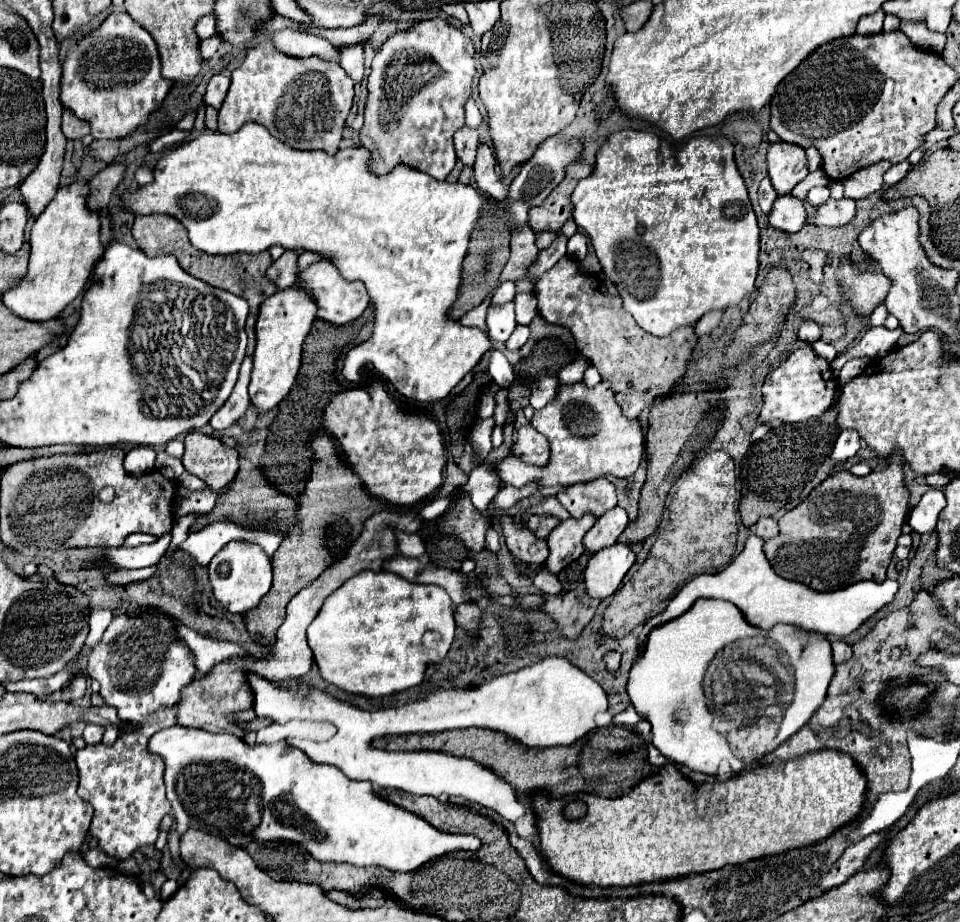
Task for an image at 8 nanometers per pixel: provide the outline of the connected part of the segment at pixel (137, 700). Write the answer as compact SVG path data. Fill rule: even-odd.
M158 612L140 618L130 618L126 614L114 616L110 626L106 628L100 642L92 648L86 664L88 676L100 682L100 694L106 704L118 708L118 717L124 724L130 724L130 730L119 733L112 746L98 744L98 746L84 746L76 752L76 764L80 774L78 796L84 798L94 806L94 816L90 824L90 836L98 838L100 848L108 856L116 856L126 860L132 852L142 846L150 846L158 838L160 820L170 814L170 802L162 788L162 762L156 756L150 756L146 744L158 731L176 724L177 704L180 702L180 692L188 686L194 678L194 658L190 656L184 644L174 640L174 628L170 616Z

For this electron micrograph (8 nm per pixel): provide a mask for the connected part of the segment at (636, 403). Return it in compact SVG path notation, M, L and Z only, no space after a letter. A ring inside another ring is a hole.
M560 258L536 282L538 312L550 324L566 326L580 350L598 368L602 380L610 382L620 394L618 402L626 416L638 416L644 408L654 406L668 394L676 380L688 370L688 360L696 344L694 328L686 326L666 338L654 338L644 332L634 318L622 310L622 298L606 292L598 278L586 278L574 260Z

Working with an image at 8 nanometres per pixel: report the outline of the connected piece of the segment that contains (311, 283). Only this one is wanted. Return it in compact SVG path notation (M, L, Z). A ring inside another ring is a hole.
M322 256L318 260L318 264L314 262L306 270L302 270L296 286L302 288L316 302L316 306L318 306L316 316L320 320L326 320L326 322L332 322L332 324L338 324L338 326L356 320L368 308L368 304L370 304L370 296L368 296L364 284L358 282L358 280L350 282L350 280L342 278L342 274L338 272L338 268L326 256Z

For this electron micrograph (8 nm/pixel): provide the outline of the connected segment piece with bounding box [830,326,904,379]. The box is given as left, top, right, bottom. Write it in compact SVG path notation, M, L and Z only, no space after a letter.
M876 326L876 328L870 328L856 346L852 346L850 350L837 356L831 363L832 374L837 379L839 372L843 365L852 358L862 358L862 356L868 356L868 358L880 358L880 356L886 356L890 352L890 348L894 346L894 342L902 336L902 328L896 328L896 330L886 330L884 326Z

